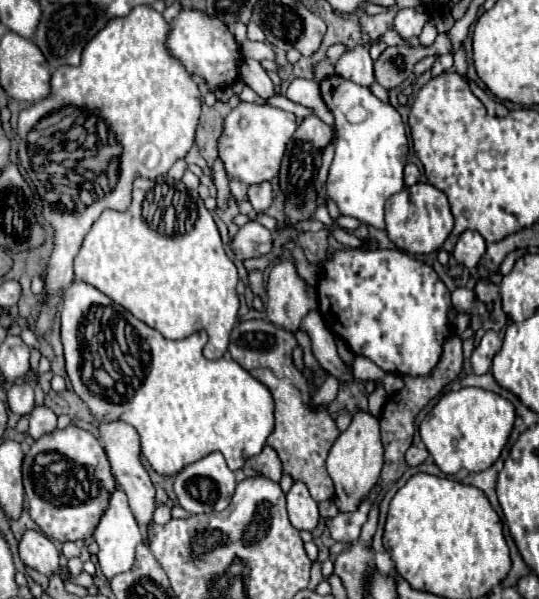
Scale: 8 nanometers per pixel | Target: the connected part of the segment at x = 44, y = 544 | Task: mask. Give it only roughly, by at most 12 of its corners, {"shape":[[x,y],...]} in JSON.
{"shape":[[39,531],[19,541],[19,557],[47,577],[59,569],[57,547]]}

